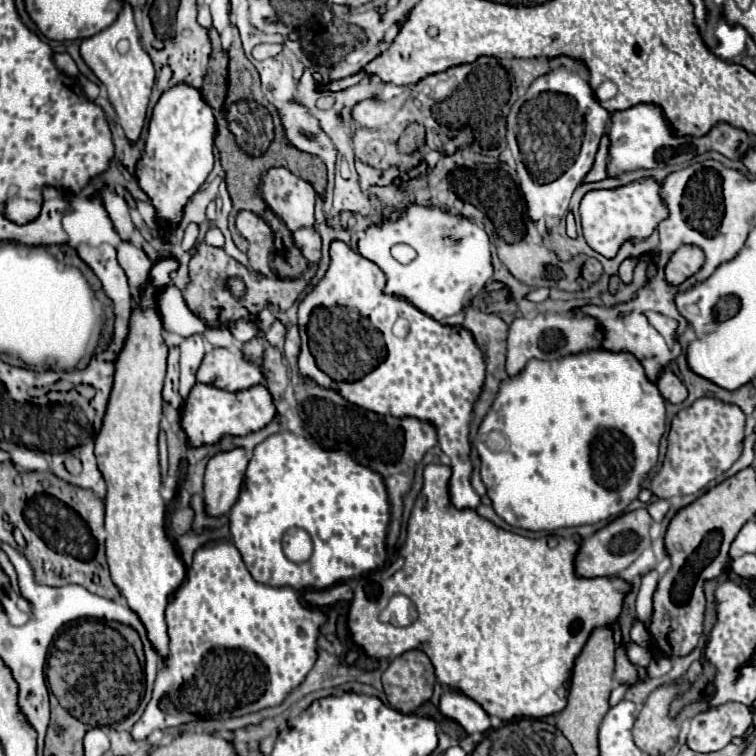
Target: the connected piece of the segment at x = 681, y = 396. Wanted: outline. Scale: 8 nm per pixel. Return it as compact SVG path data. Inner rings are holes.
M664 370L664 372L662 372L662 376L660 376L660 380L658 380L658 390L660 390L662 398L668 400L668 402L672 402L672 404L680 404L680 402L684 402L686 396L688 396L686 386L674 376L672 370Z

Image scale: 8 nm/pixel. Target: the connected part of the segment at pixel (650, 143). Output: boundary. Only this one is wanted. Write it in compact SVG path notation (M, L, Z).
M636 104L628 110L620 110L612 114L610 128L610 156L608 156L608 176L618 176L622 172L638 170L638 168L658 168L666 164L680 164L682 158L692 160L696 154L704 154L706 150L720 150L728 158L740 158L750 148L750 134L722 124L722 134L708 134L704 138L696 136L674 136L670 122L664 118L664 112L658 104Z

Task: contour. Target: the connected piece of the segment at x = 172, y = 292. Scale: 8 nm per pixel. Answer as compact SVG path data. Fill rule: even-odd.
M168 284L164 290L160 290L160 294L156 294L156 308L166 332L188 338L194 334L204 334L206 330L206 322L188 310L182 292L174 284Z

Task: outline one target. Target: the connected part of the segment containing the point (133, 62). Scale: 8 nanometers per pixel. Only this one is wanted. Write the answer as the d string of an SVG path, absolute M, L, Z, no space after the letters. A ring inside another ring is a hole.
M124 4L118 20L112 26L108 26L106 30L102 30L96 36L82 40L80 52L82 52L84 62L92 68L92 72L98 76L98 80L106 86L108 100L112 102L112 106L118 114L118 124L122 126L126 138L130 140L130 144L136 144L142 134L142 128L144 128L146 106L148 106L150 92L154 86L154 66L152 66L150 56L142 50L140 42L138 42L138 32L136 32L134 14L132 14L130 4ZM122 38L130 40L130 50L126 52L126 56L118 54L118 50L116 50L116 42Z

